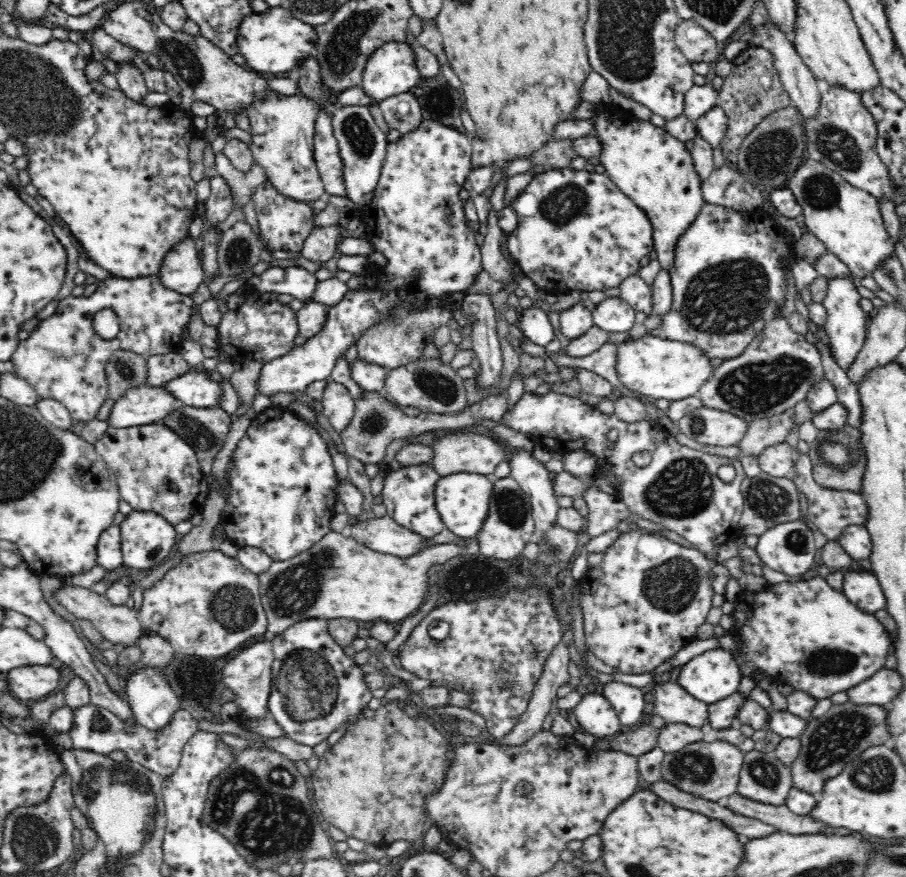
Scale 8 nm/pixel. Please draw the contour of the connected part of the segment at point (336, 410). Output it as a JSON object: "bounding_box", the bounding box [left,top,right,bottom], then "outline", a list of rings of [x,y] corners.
{"bounding_box":[321,382,355,433],"outline":[[[337,382],[326,384],[321,403],[321,413],[328,418],[330,426],[338,433],[354,418],[355,400],[350,396],[348,389]]]}

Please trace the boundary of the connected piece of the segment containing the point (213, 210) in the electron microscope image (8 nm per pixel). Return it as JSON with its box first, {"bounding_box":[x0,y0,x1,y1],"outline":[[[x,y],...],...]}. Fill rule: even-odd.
{"bounding_box":[204,175,234,228],"outline":[[[217,175],[210,179],[211,194],[206,200],[206,222],[204,228],[211,227],[228,218],[228,214],[234,208],[234,194],[230,184]]]}

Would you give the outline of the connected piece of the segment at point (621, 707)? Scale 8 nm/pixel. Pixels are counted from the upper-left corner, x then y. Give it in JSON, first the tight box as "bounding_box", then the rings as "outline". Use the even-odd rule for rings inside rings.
{"bounding_box":[602,682,646,726],"outline":[[[610,682],[604,686],[602,694],[608,697],[608,701],[616,709],[619,721],[624,726],[632,726],[638,720],[646,721],[646,700],[640,687],[634,687],[620,682]]]}

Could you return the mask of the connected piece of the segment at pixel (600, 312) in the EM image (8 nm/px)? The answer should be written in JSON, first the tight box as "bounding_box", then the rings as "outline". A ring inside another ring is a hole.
{"bounding_box":[593,298,635,333],"outline":[[[608,298],[593,306],[593,324],[608,333],[628,332],[634,326],[635,310],[621,298]]]}

